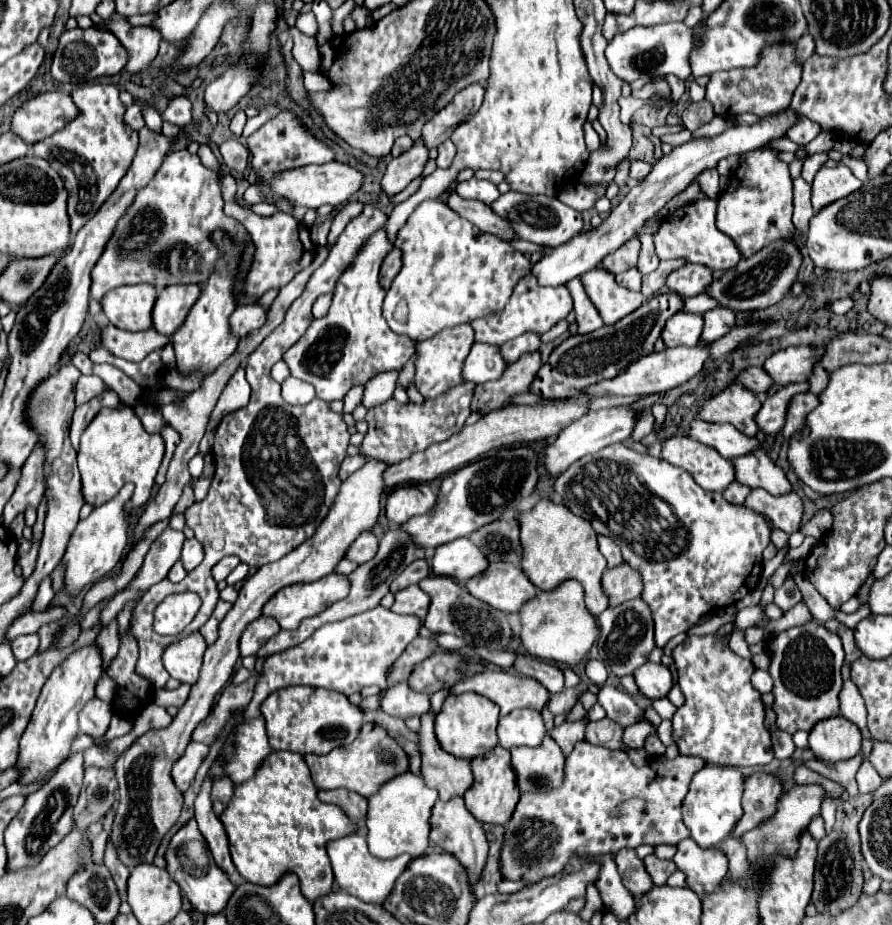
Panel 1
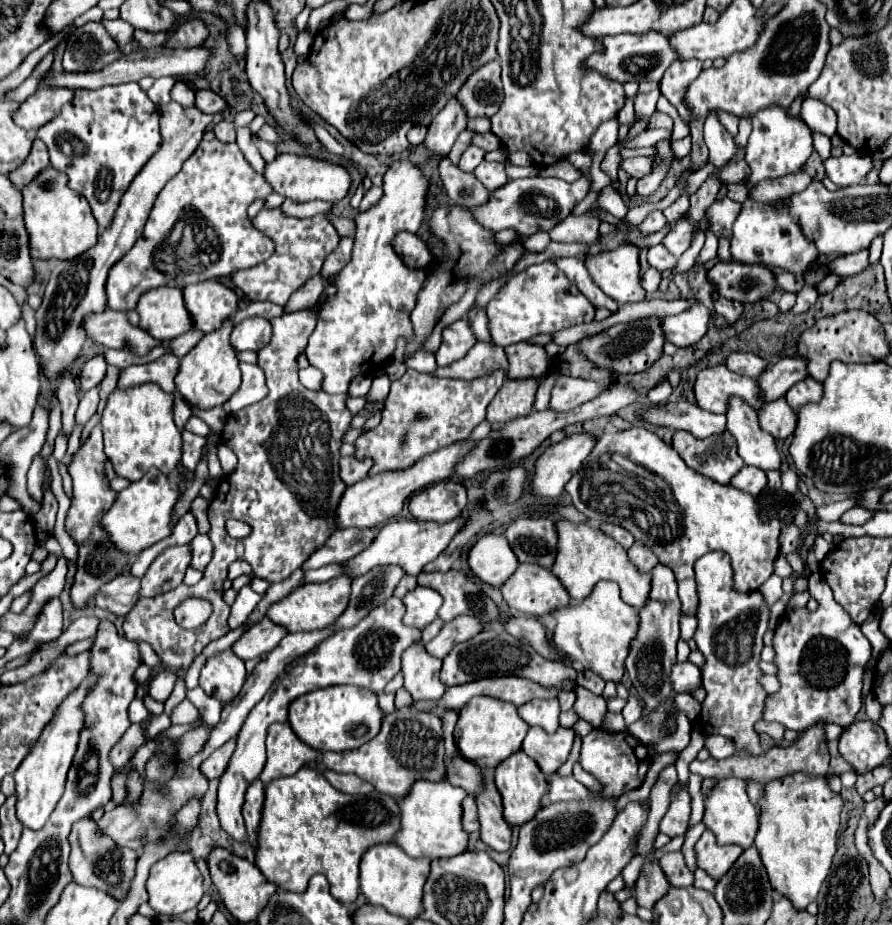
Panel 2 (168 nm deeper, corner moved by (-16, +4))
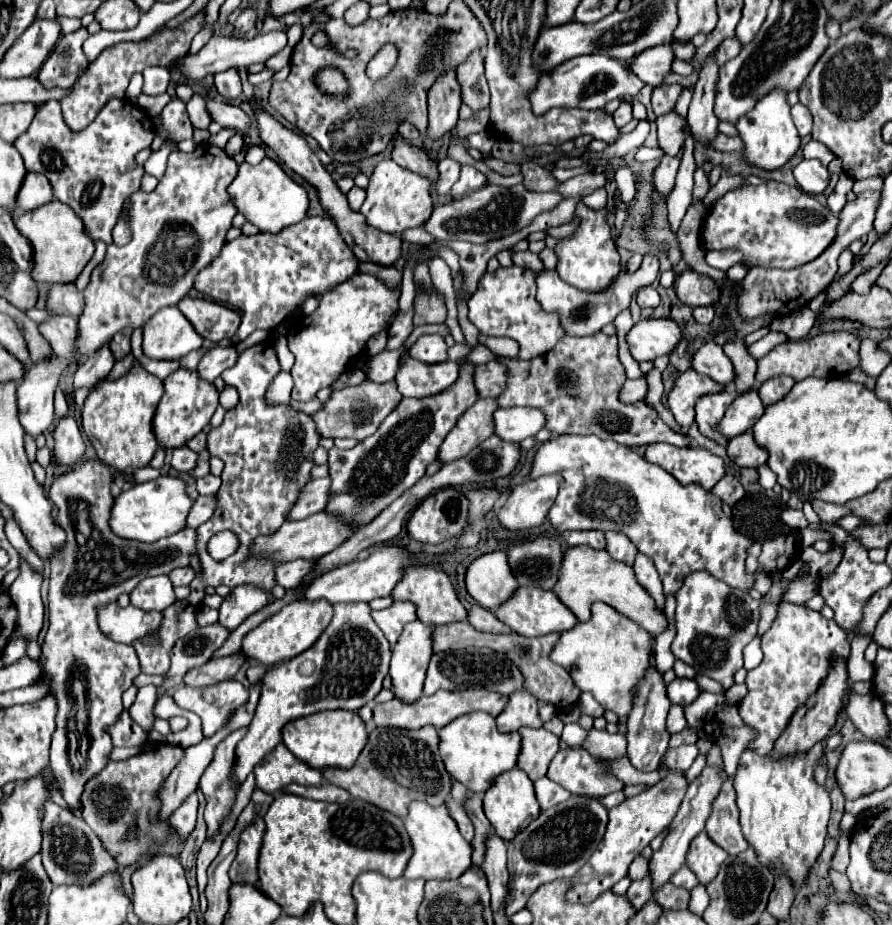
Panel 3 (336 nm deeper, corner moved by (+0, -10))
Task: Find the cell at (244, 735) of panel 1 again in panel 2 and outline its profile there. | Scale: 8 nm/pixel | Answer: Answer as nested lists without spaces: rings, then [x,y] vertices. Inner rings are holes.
[[[272,723],[266,735],[268,761],[260,773],[260,781],[268,783],[274,777],[296,773],[302,765],[316,759],[316,751],[302,743],[288,723]]]

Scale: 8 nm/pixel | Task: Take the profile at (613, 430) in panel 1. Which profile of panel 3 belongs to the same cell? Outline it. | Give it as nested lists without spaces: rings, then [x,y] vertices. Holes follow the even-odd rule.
[[[546,475],[516,485],[498,511],[500,525],[508,531],[526,531],[542,525],[558,495],[558,487],[560,475]]]

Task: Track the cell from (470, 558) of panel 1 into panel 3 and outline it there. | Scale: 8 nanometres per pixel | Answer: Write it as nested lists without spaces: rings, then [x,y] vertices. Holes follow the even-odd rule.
[[[492,551],[472,561],[466,573],[466,587],[468,593],[490,611],[506,603],[518,589],[506,551]]]

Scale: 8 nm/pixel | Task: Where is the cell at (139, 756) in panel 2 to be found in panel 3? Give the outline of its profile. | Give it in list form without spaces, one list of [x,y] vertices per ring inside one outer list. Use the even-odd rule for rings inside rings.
[[[148,743],[138,755],[128,757],[126,761],[108,763],[84,785],[84,793],[80,795],[82,819],[92,827],[116,863],[136,865],[142,857],[180,855],[184,841],[176,831],[172,831],[170,821],[160,821],[158,817],[158,791],[180,759],[180,747],[168,743]]]

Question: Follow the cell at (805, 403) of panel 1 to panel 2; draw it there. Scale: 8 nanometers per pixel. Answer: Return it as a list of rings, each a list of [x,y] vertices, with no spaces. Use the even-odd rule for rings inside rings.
[[[806,377],[804,381],[796,383],[788,393],[786,393],[786,401],[788,405],[798,411],[802,405],[806,403],[812,403],[812,401],[820,401],[824,395],[824,387],[822,383],[814,381],[812,377]]]

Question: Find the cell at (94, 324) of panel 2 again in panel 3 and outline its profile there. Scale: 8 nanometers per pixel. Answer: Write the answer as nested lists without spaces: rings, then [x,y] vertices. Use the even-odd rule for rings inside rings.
[[[56,315],[38,325],[40,335],[50,343],[52,351],[64,359],[72,355],[72,335],[76,335],[76,319],[70,315]]]

